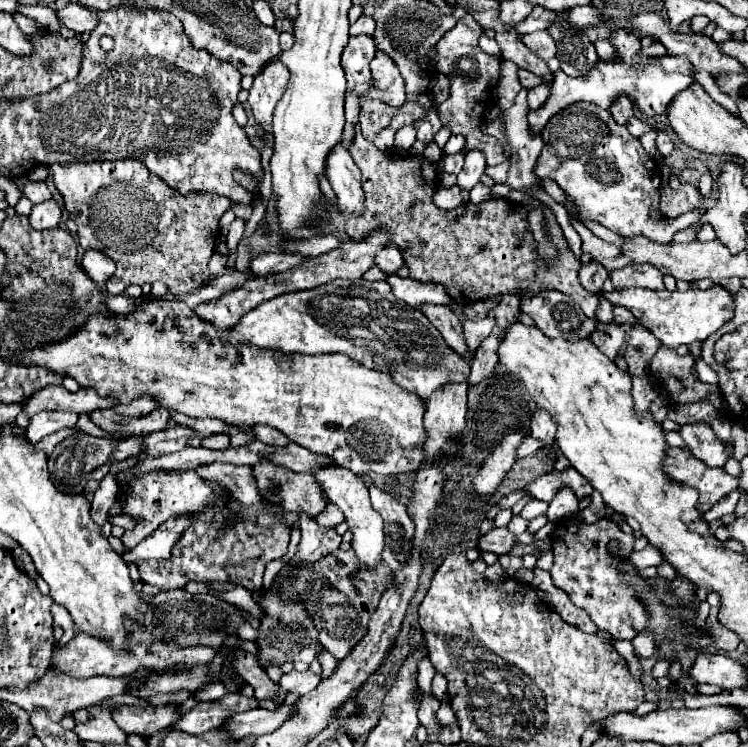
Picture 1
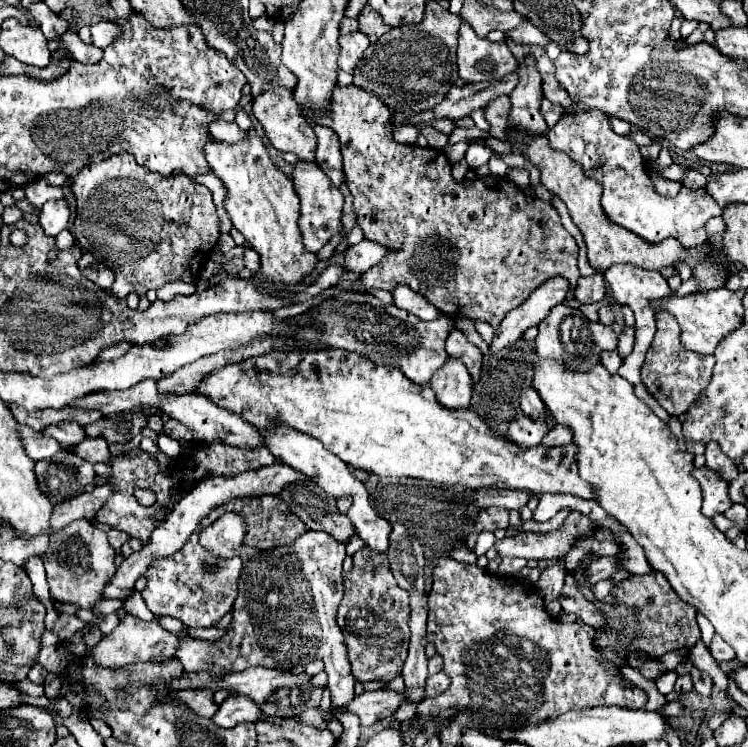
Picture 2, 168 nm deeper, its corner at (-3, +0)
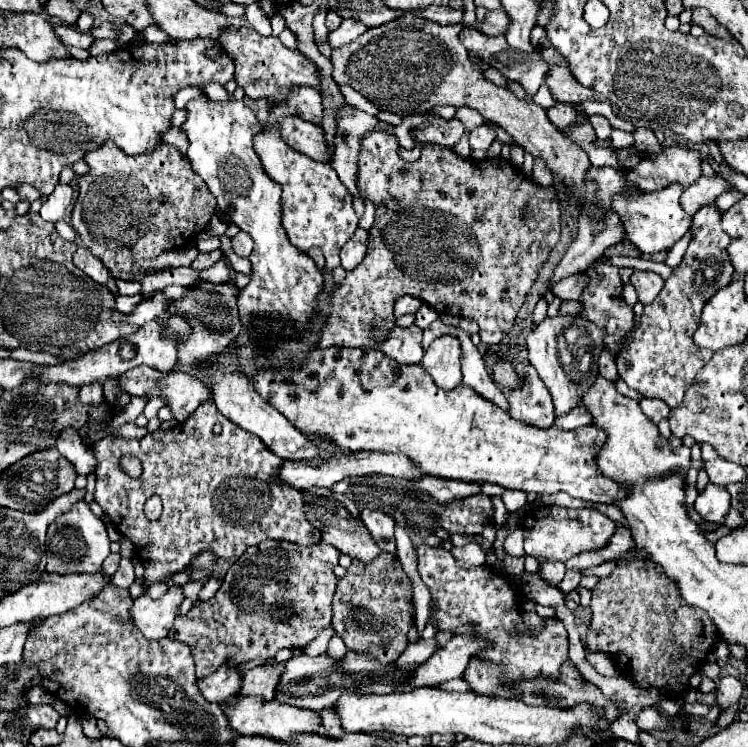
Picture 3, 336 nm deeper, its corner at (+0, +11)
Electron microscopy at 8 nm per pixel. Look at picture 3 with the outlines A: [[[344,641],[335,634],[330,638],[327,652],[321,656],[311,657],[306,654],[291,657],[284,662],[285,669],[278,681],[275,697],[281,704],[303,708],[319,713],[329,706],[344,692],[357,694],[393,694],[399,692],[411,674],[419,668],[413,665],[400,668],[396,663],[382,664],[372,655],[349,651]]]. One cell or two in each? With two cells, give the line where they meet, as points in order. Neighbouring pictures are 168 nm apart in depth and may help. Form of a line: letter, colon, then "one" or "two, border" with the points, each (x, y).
A: two, border (348, 650), (340, 659), (333, 659), (326, 653)

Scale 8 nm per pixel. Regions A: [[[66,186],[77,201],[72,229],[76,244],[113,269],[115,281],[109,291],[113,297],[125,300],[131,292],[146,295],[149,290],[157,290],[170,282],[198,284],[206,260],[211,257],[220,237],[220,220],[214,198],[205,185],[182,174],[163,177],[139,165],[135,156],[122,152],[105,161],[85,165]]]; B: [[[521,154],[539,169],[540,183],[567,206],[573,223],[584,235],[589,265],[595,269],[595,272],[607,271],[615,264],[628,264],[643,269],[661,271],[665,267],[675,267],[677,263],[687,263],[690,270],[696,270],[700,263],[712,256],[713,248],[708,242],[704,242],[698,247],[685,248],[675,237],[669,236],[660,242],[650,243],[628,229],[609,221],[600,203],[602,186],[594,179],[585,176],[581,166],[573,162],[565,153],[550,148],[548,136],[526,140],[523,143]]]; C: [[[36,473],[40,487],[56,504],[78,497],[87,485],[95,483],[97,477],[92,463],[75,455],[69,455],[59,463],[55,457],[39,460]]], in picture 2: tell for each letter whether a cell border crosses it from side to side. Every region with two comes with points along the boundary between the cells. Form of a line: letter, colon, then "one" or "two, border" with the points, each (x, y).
A: one
B: one
C: one

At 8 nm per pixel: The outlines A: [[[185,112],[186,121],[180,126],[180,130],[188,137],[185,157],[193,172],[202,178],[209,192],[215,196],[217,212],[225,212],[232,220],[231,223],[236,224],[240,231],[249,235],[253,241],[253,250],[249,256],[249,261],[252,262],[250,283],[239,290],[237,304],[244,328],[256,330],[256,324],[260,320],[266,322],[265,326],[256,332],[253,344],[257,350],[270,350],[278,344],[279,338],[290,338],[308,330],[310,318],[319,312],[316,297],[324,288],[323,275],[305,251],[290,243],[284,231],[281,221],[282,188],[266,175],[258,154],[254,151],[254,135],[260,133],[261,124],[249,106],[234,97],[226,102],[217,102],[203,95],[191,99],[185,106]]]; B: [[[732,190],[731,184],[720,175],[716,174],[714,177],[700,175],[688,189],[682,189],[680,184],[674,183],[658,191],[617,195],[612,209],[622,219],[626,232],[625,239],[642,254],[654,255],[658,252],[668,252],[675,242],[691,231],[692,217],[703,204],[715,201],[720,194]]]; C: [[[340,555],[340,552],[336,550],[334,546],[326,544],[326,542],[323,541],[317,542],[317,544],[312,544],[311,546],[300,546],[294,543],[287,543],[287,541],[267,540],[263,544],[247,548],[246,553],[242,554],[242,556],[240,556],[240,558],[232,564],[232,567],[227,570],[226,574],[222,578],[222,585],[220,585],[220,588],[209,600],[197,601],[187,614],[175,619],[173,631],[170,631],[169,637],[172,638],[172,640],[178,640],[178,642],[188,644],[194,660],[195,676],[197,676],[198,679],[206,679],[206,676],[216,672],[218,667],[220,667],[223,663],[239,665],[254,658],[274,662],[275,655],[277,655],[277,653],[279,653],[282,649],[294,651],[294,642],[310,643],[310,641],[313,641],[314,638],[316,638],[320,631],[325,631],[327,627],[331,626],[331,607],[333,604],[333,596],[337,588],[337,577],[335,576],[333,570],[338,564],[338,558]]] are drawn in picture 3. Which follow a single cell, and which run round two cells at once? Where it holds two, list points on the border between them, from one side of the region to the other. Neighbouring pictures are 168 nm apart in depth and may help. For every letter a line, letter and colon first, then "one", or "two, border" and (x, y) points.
A: one
B: two, border (683, 189), (679, 195), (679, 204), (691, 217)
C: one

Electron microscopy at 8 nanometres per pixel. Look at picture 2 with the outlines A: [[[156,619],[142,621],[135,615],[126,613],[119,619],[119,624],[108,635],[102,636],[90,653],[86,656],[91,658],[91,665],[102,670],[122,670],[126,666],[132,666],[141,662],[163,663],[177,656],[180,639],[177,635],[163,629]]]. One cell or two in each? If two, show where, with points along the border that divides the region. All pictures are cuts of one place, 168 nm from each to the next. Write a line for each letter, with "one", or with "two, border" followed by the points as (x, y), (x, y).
A: one

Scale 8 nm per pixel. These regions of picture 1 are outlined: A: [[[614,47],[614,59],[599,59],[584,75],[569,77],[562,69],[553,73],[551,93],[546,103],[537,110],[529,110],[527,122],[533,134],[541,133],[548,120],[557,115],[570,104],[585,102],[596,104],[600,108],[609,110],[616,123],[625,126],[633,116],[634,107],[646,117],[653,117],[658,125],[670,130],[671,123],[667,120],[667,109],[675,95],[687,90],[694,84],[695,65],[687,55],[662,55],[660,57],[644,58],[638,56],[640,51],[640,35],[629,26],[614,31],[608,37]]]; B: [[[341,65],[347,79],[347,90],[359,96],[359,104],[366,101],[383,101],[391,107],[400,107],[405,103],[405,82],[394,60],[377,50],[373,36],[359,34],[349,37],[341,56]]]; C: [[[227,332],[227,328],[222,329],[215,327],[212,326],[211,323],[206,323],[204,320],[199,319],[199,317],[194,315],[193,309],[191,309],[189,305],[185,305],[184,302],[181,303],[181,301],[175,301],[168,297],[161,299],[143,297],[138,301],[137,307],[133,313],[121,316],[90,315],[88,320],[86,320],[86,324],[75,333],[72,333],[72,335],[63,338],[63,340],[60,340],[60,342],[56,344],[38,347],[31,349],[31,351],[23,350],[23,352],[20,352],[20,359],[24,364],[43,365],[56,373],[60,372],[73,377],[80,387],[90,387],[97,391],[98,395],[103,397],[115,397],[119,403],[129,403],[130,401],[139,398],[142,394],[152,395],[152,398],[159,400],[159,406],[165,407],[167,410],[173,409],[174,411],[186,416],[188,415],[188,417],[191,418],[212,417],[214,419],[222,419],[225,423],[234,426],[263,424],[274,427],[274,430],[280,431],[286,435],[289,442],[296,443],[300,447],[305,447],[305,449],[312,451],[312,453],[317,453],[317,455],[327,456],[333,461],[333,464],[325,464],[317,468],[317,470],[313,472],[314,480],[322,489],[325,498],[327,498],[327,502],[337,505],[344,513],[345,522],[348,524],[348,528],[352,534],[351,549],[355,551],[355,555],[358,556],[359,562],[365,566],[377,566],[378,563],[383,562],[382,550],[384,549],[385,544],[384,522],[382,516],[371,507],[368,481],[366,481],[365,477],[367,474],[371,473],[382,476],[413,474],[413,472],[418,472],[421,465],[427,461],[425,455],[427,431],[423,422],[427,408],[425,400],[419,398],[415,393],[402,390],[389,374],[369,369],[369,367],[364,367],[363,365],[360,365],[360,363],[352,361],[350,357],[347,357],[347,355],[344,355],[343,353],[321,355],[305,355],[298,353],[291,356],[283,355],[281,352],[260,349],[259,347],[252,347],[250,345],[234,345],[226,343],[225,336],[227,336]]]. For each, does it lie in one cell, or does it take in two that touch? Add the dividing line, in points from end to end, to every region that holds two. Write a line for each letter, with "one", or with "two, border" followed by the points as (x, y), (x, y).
A: two, border (634, 106), (622, 94), (609, 106), (609, 110)
B: two, border (377, 50), (369, 62), (372, 85), (359, 96)
C: two, border (333, 464), (337, 463), (340, 466), (349, 468), (364, 477)

